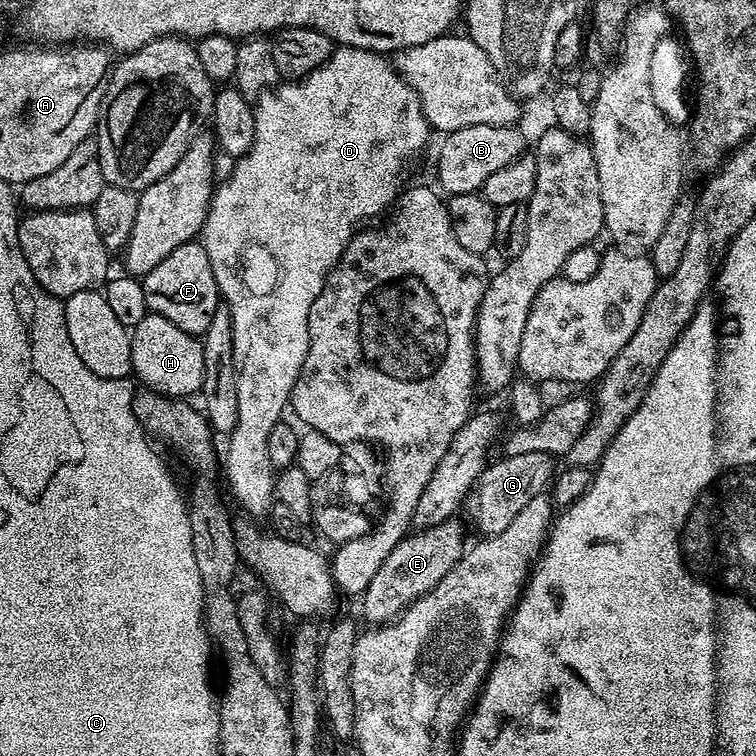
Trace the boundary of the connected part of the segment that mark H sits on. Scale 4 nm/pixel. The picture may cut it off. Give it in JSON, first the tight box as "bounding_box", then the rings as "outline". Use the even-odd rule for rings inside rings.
{"bounding_box":[131,312,204,398],"outline":[[[149,312],[138,322],[138,326],[131,329],[132,337],[132,371],[135,379],[141,380],[145,389],[160,393],[163,396],[175,398],[192,398],[192,395],[199,393],[204,387],[204,346],[197,337],[186,334],[186,330],[178,330],[170,318],[162,318],[157,312]]]}

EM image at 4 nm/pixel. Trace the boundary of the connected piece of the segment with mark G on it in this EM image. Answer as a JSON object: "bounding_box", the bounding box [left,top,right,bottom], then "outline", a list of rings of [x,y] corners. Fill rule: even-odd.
{"bounding_box":[466,452,554,537],"outline":[[[545,452],[501,455],[499,459],[493,459],[483,474],[476,479],[476,486],[469,492],[466,501],[466,512],[468,508],[468,516],[472,519],[473,526],[480,531],[481,537],[502,534],[502,530],[506,530],[506,526],[514,522],[515,516],[532,499],[545,495],[554,478],[554,458]]]}

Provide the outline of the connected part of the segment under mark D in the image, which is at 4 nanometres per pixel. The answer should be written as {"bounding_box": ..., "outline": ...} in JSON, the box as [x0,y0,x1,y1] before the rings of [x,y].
{"bounding_box":[202,47,430,518],"outline":[[[337,47],[332,57],[318,70],[306,74],[301,80],[281,82],[265,91],[255,101],[256,129],[254,130],[254,146],[234,166],[229,180],[221,183],[213,191],[212,205],[208,208],[202,243],[210,258],[210,266],[214,270],[216,285],[223,303],[226,305],[232,329],[234,330],[234,362],[236,363],[236,389],[238,390],[238,422],[227,437],[228,453],[222,456],[222,472],[228,475],[228,484],[237,502],[245,508],[252,518],[267,517],[276,500],[276,474],[278,469],[270,462],[269,439],[270,430],[285,419],[284,408],[289,407],[294,382],[298,382],[298,374],[302,370],[302,362],[306,362],[308,353],[308,323],[310,322],[310,306],[314,306],[314,298],[322,294],[328,281],[332,267],[340,261],[344,247],[352,237],[361,231],[375,216],[383,217],[395,205],[397,196],[405,187],[403,172],[408,163],[419,154],[428,140],[430,125],[424,117],[424,109],[420,107],[420,95],[411,88],[396,71],[395,63],[387,55],[362,50],[361,48]]]}

